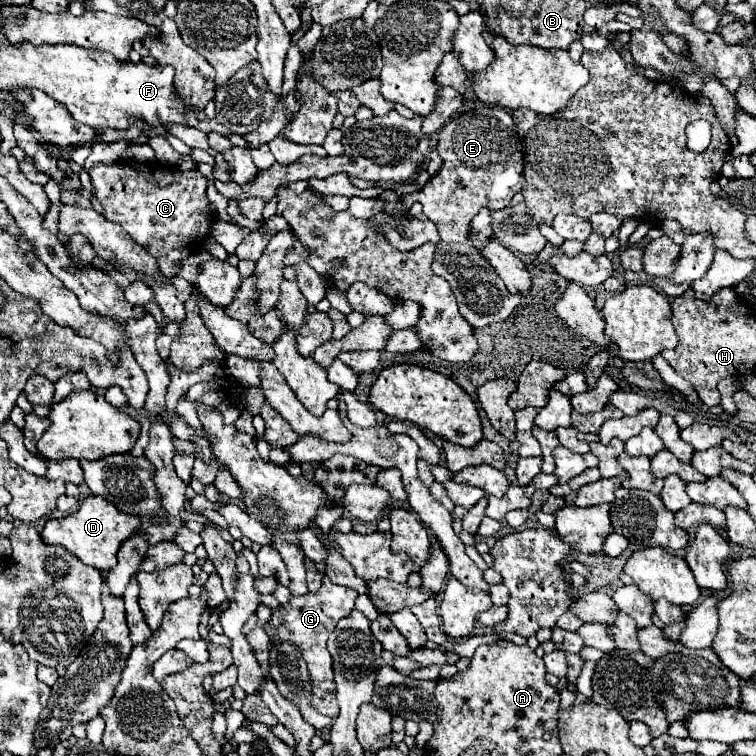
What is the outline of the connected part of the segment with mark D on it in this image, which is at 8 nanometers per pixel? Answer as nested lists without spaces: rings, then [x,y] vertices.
[[[89,495],[81,503],[79,511],[61,519],[49,519],[41,531],[41,539],[45,541],[45,545],[65,547],[69,553],[79,557],[85,565],[91,565],[99,571],[109,571],[117,563],[115,555],[121,543],[129,539],[137,531],[139,525],[141,525],[139,517],[131,517],[119,511],[117,507],[113,507],[109,501],[105,501],[99,495]]]

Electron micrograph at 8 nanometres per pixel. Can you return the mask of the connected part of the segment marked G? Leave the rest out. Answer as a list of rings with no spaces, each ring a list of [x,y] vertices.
[[[325,577],[323,585],[317,593],[291,597],[289,603],[285,603],[281,609],[273,611],[273,615],[271,615],[271,625],[277,627],[279,639],[283,641],[283,637],[285,637],[285,641],[291,641],[293,645],[297,645],[301,649],[303,659],[307,661],[309,675],[313,679],[313,707],[319,713],[329,715],[329,717],[337,717],[339,707],[335,701],[335,685],[333,685],[333,671],[331,671],[331,655],[327,651],[327,637],[335,629],[341,615],[349,615],[353,611],[355,597],[357,597],[357,591],[353,591],[349,587],[333,585],[333,581],[329,581],[329,577]]]

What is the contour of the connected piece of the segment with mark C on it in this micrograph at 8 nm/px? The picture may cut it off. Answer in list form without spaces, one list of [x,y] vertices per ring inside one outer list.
[[[125,163],[125,165],[95,165],[91,171],[91,183],[95,189],[97,199],[103,205],[103,217],[107,221],[119,223],[133,241],[137,241],[141,247],[149,251],[157,259],[159,273],[163,277],[177,277],[183,259],[187,259],[193,251],[195,241],[201,239],[199,227],[203,219],[213,221],[213,213],[209,207],[209,201],[205,197],[207,179],[195,169],[195,171],[179,171],[179,169],[165,169],[165,167],[147,167],[141,165],[141,169]]]

